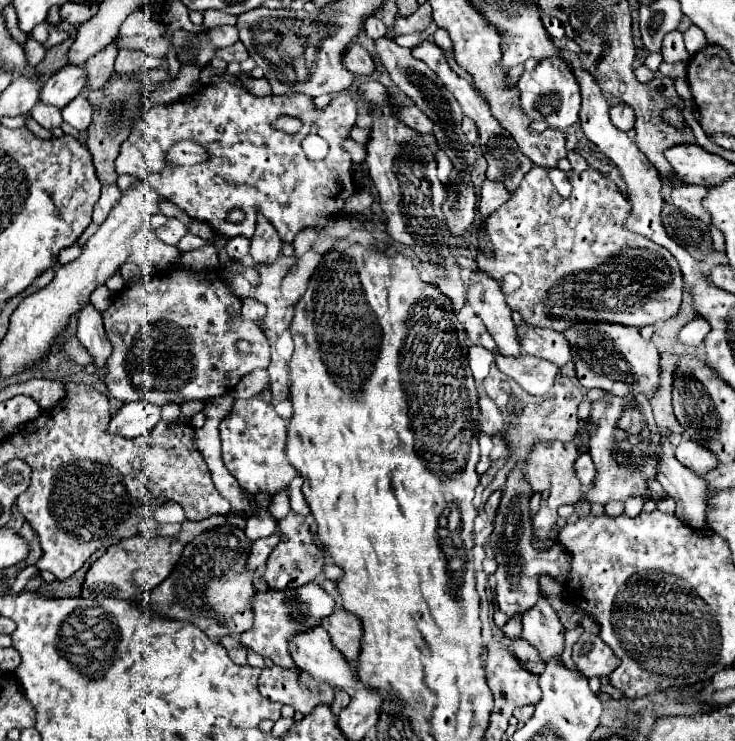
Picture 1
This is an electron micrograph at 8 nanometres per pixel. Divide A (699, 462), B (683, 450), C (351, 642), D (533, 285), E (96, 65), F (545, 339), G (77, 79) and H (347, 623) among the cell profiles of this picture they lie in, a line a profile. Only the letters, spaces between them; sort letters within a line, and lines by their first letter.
A B
C H
D
E
F
G

